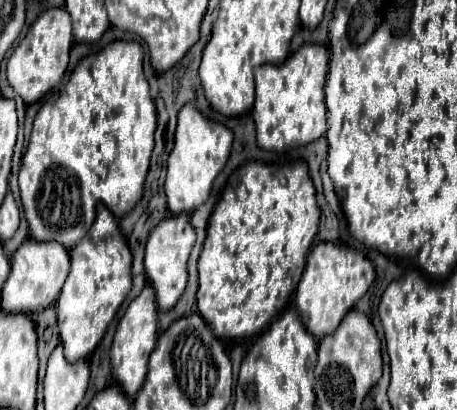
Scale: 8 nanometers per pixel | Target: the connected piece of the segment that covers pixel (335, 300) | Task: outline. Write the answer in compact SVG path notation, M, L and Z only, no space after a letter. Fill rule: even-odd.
M331 241L317 243L307 257L305 271L295 291L295 303L299 307L299 315L305 327L311 331L311 335L323 337L335 331L343 315L351 311L353 305L367 293L373 279L375 279L373 263L363 253Z

